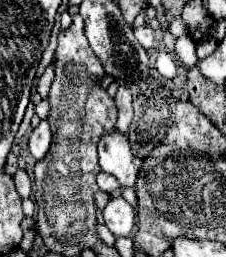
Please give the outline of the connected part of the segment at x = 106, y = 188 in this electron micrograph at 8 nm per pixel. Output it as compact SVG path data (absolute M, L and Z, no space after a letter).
M98 173L96 183L98 183L100 191L104 191L104 193L112 193L112 191L116 191L120 187L120 183L116 181L116 177L112 177L108 173Z

